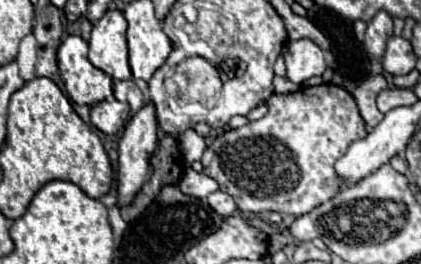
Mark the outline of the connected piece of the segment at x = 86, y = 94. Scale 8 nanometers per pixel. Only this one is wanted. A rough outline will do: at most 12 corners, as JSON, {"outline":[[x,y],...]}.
{"outline":[[69,35],[57,51],[77,105],[113,95],[111,77],[91,65],[87,43]]}

